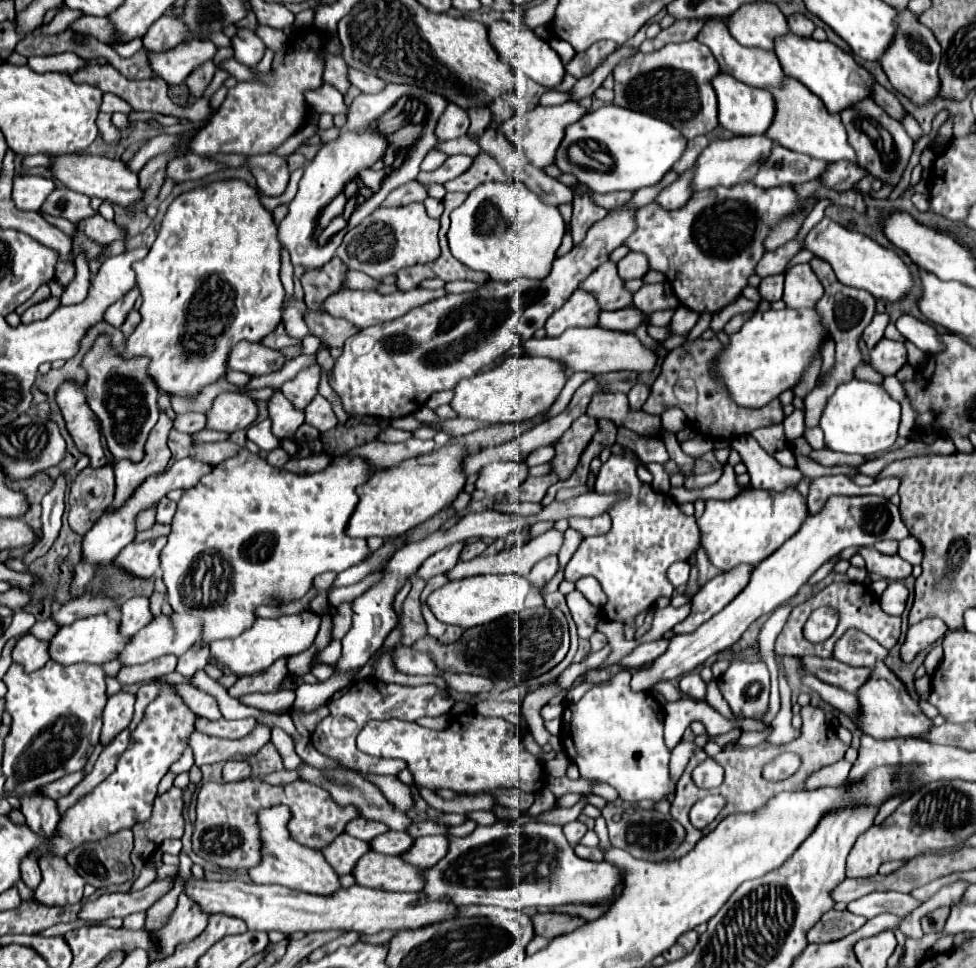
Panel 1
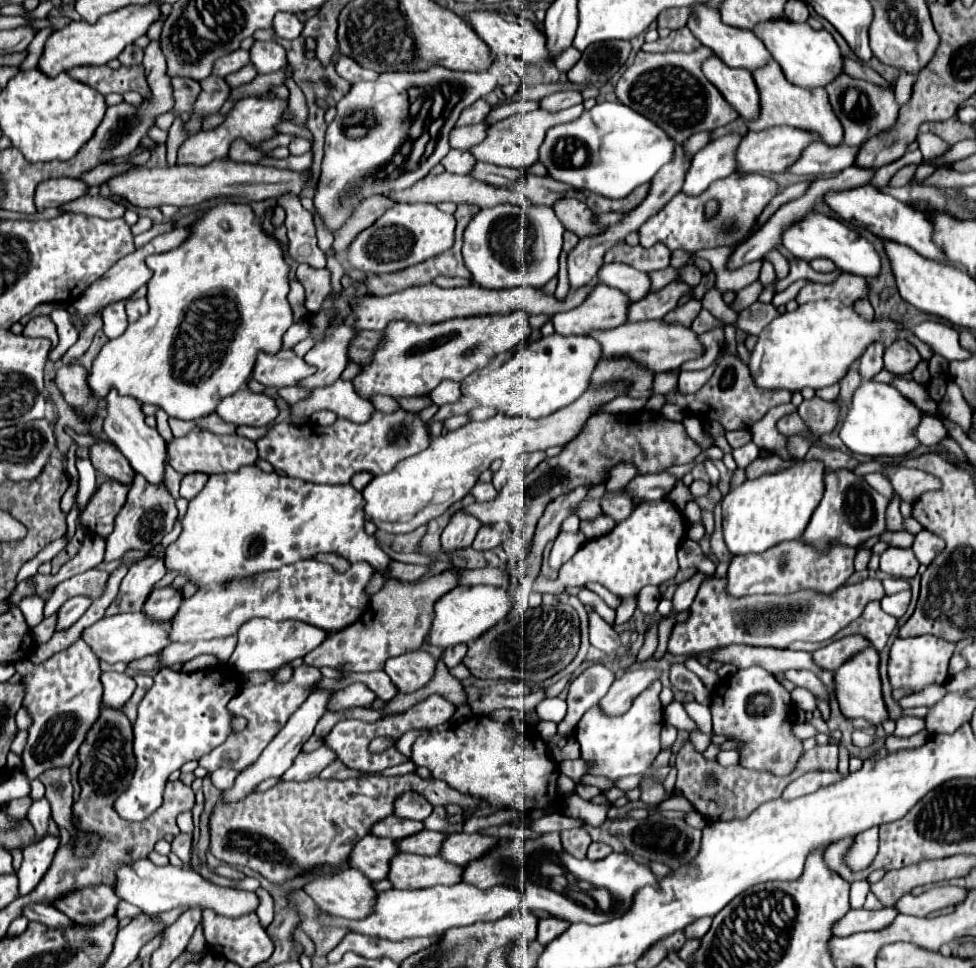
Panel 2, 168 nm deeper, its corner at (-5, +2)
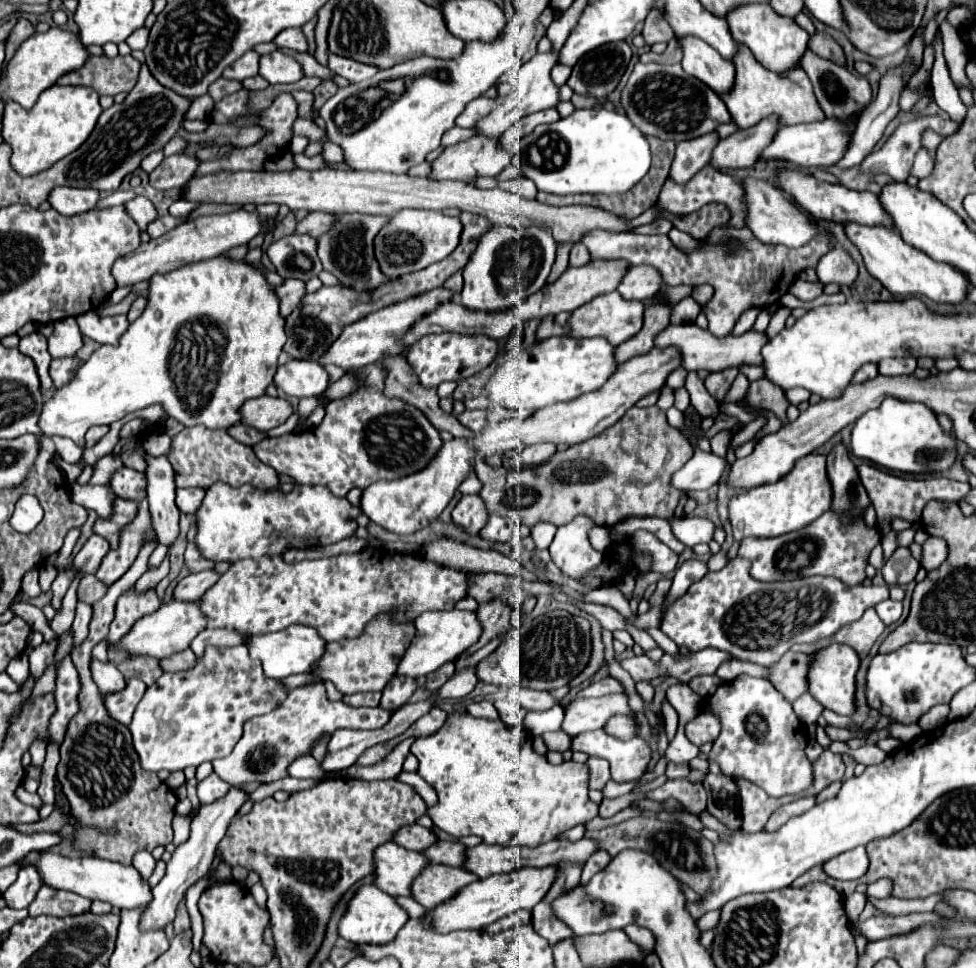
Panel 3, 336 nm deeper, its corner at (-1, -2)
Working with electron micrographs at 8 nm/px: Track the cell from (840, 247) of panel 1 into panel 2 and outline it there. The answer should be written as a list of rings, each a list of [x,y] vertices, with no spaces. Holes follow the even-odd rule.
[[[810,213],[804,217],[800,223],[784,231],[784,243],[782,243],[794,257],[798,259],[830,259],[838,269],[860,275],[860,277],[878,277],[880,275],[880,255],[876,253],[874,245],[858,235],[856,231],[848,229],[840,221],[820,215],[820,213]]]

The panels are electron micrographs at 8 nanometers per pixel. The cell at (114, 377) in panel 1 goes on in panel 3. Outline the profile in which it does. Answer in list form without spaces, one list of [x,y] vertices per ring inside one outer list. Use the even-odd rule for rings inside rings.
[[[148,455],[148,505],[158,543],[172,547],[178,539],[178,507],[174,503],[174,469],[166,457]]]

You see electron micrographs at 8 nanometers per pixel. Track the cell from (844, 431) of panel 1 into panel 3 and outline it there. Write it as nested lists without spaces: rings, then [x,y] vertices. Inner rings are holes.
[[[898,399],[882,401],[880,409],[864,413],[854,423],[850,449],[860,459],[902,473],[942,473],[948,471],[958,457],[954,435],[942,429],[938,417],[926,405],[902,403]]]

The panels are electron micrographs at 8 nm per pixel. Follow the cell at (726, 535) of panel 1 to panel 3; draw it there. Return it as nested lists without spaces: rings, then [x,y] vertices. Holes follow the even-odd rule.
[[[810,453],[796,461],[794,469],[770,485],[760,485],[744,491],[730,501],[730,521],[734,539],[746,537],[778,537],[806,527],[832,505],[832,485],[826,475],[826,457]]]

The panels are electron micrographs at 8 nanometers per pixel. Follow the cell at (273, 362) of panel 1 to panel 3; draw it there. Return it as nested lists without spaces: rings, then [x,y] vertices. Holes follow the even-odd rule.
[[[288,361],[278,367],[274,383],[278,391],[294,397],[318,397],[324,395],[330,383],[330,375],[320,363],[314,361]]]

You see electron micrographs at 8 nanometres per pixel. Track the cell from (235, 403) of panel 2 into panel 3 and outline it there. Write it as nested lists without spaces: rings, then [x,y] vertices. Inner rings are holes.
[[[258,397],[242,405],[242,423],[258,431],[270,431],[282,425],[294,413],[292,405],[284,397]]]

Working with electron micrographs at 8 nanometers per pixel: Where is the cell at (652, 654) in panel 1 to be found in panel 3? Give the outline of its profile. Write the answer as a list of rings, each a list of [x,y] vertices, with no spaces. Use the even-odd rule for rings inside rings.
[[[736,557],[722,571],[708,573],[696,581],[664,611],[660,629],[690,651],[706,647],[722,649],[736,659],[772,665],[792,645],[812,643],[834,635],[842,625],[858,621],[868,607],[888,599],[888,587],[858,585],[846,587],[834,577],[804,577],[796,581],[762,583],[750,575],[750,561]],[[786,595],[786,611],[784,611]]]

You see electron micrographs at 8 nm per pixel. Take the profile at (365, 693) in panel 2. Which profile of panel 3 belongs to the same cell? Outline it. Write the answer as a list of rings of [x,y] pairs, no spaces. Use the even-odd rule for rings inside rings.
[[[322,683],[290,689],[286,705],[280,705],[268,715],[252,717],[244,723],[242,739],[234,745],[228,757],[214,761],[214,771],[230,785],[274,783],[288,777],[288,765],[302,755],[310,755],[310,751],[322,737],[332,737],[336,729],[380,729],[388,723],[390,715],[390,711],[380,707],[348,707],[344,703],[332,703],[326,697]]]

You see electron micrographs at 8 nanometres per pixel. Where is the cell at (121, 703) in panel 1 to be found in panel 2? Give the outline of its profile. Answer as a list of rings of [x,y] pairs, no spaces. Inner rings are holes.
[[[102,673],[102,685],[104,685],[102,707],[108,709],[122,709],[136,689],[134,679],[128,677],[126,673]]]

